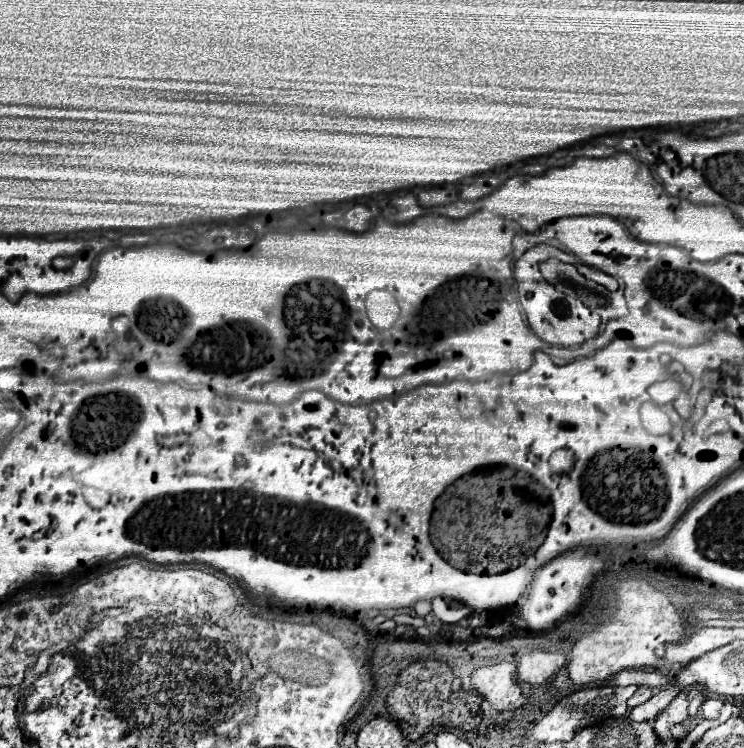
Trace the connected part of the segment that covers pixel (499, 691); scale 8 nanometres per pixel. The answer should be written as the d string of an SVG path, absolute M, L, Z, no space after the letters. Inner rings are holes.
M511 662L477 668L471 674L471 684L495 710L517 710L529 696L529 692L521 688L517 668Z

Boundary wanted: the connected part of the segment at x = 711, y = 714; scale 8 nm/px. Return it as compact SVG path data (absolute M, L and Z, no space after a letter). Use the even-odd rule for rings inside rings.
M709 698L705 704L703 704L703 716L707 720L717 720L719 714L721 714L721 708L723 708L723 700L721 698Z

